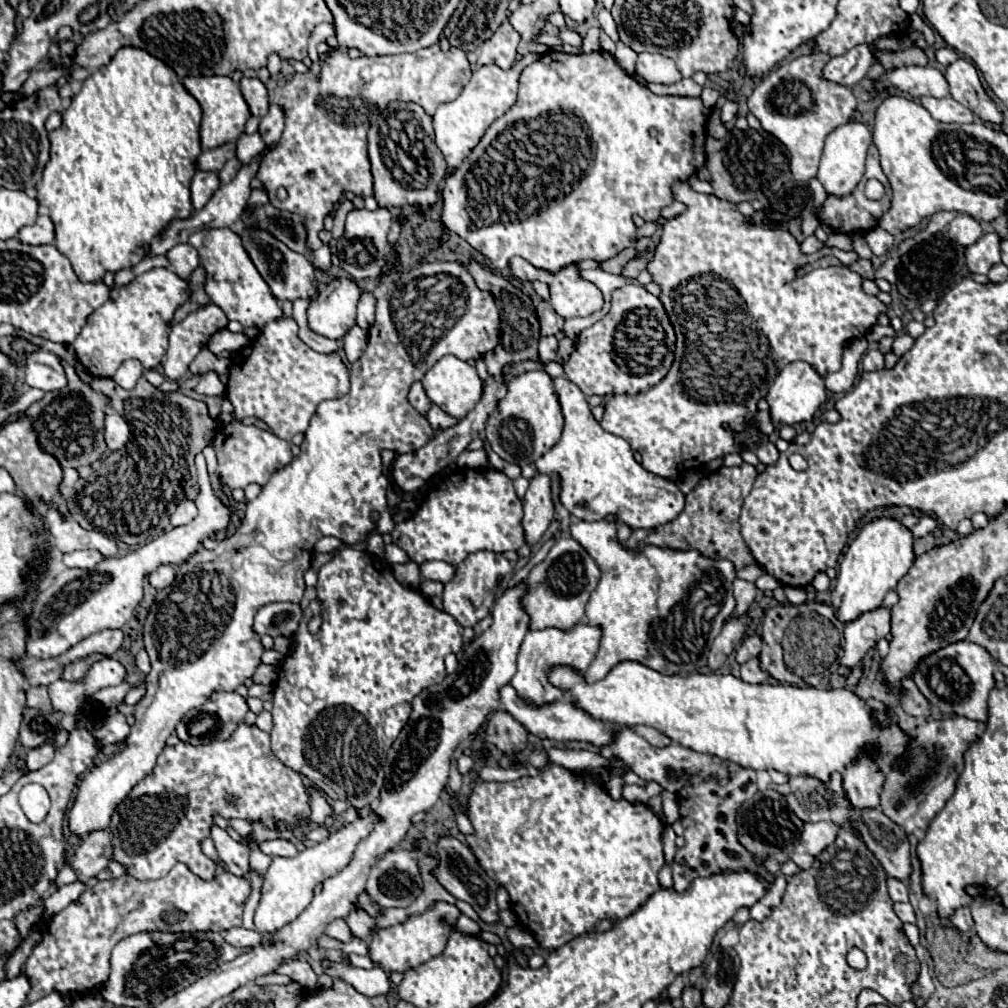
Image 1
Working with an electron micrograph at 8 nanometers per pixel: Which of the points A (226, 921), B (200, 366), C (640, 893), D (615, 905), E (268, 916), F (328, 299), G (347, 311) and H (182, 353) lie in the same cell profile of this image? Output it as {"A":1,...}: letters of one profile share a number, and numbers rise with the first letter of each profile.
{"A":1,"B":2,"C":3,"D":3,"E":4,"F":5,"G":5,"H":6}

